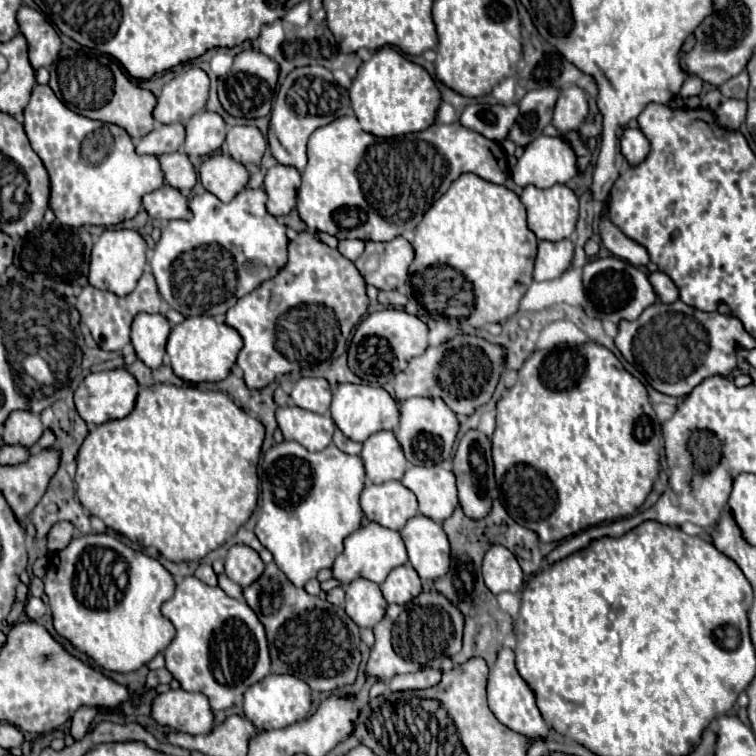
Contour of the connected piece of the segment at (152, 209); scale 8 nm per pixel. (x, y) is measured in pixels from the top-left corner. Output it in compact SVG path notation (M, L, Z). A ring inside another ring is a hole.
M162 185L154 193L148 193L144 199L144 209L152 219L170 221L170 219L186 219L190 217L188 199L174 187Z

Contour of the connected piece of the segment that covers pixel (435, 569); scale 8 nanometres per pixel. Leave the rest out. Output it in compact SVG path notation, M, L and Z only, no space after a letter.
M418 513L404 525L400 537L406 543L408 559L422 581L436 581L446 575L450 545L442 525Z

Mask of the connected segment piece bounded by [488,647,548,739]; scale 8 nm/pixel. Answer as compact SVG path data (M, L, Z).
M504 647L498 653L496 665L490 671L488 677L488 705L492 709L492 713L498 717L500 723L504 723L506 727L510 727L512 731L526 735L528 739L546 739L548 735L548 725L542 719L542 713L536 705L536 695L534 691L528 687L528 683L520 677L516 663L514 663L514 651Z

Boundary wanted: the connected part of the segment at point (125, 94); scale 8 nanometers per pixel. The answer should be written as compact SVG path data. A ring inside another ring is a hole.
M90 49L74 51L68 55L60 55L58 61L50 65L50 89L62 99L70 109L76 109L80 115L88 119L98 119L102 123L114 123L128 131L128 135L138 141L154 129L152 109L156 99L150 91L140 89L130 81L130 77L122 71L120 63L110 57Z

